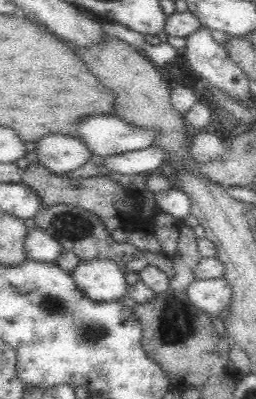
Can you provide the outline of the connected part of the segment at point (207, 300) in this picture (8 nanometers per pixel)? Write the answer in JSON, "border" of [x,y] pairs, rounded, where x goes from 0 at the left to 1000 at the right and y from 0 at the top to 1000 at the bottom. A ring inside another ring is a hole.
{"border":[[[867,689],[844,697],[766,699],[734,714],[742,754],[789,779],[840,789],[875,787],[906,752],[906,719]]]}

